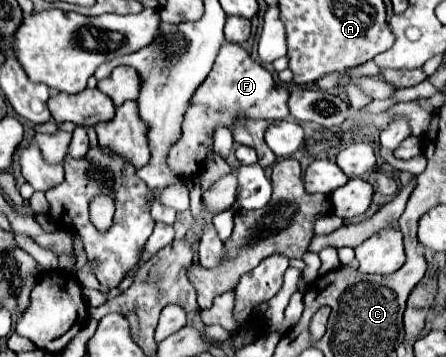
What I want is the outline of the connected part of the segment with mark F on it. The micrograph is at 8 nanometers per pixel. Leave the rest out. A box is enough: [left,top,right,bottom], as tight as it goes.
[167,43,289,177]

